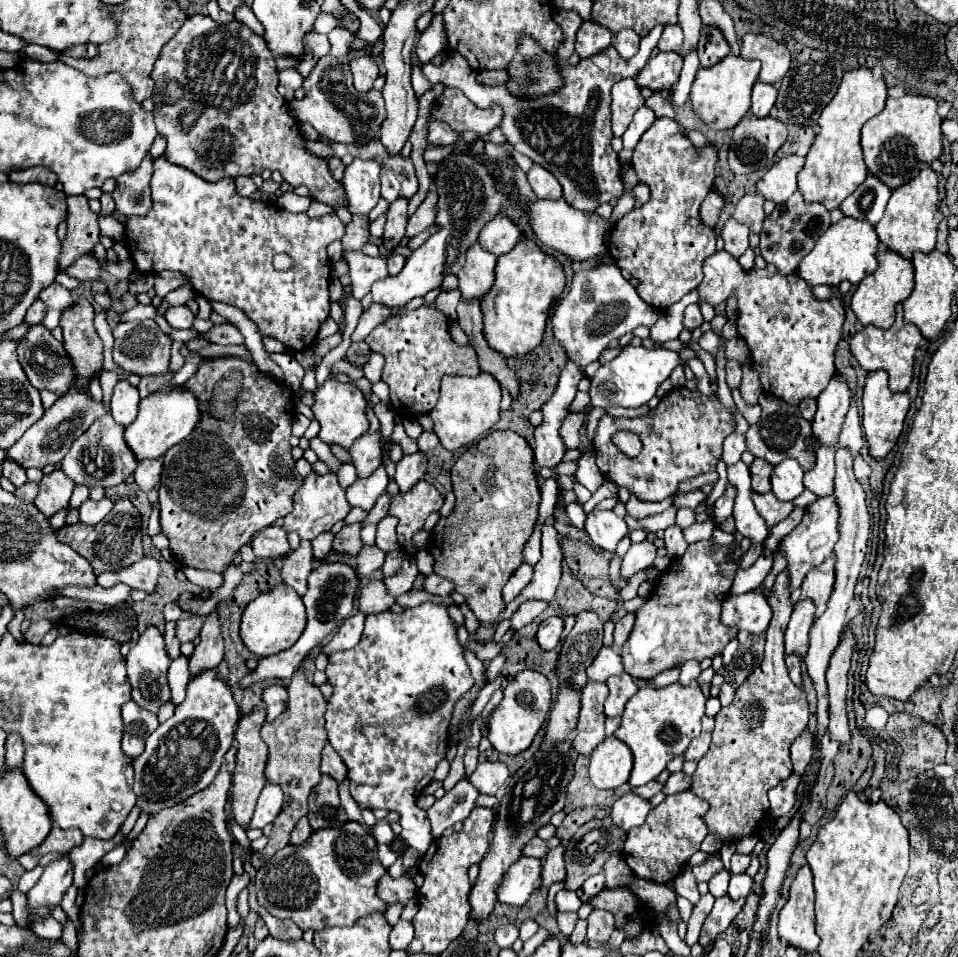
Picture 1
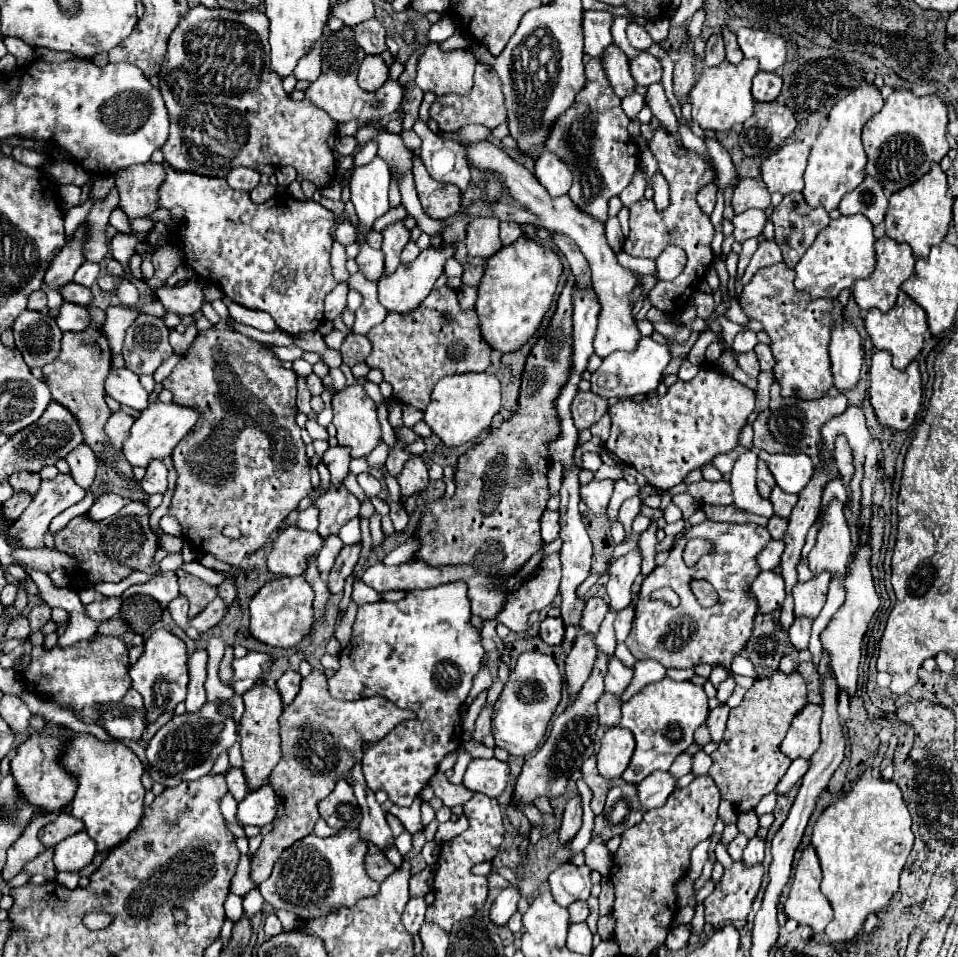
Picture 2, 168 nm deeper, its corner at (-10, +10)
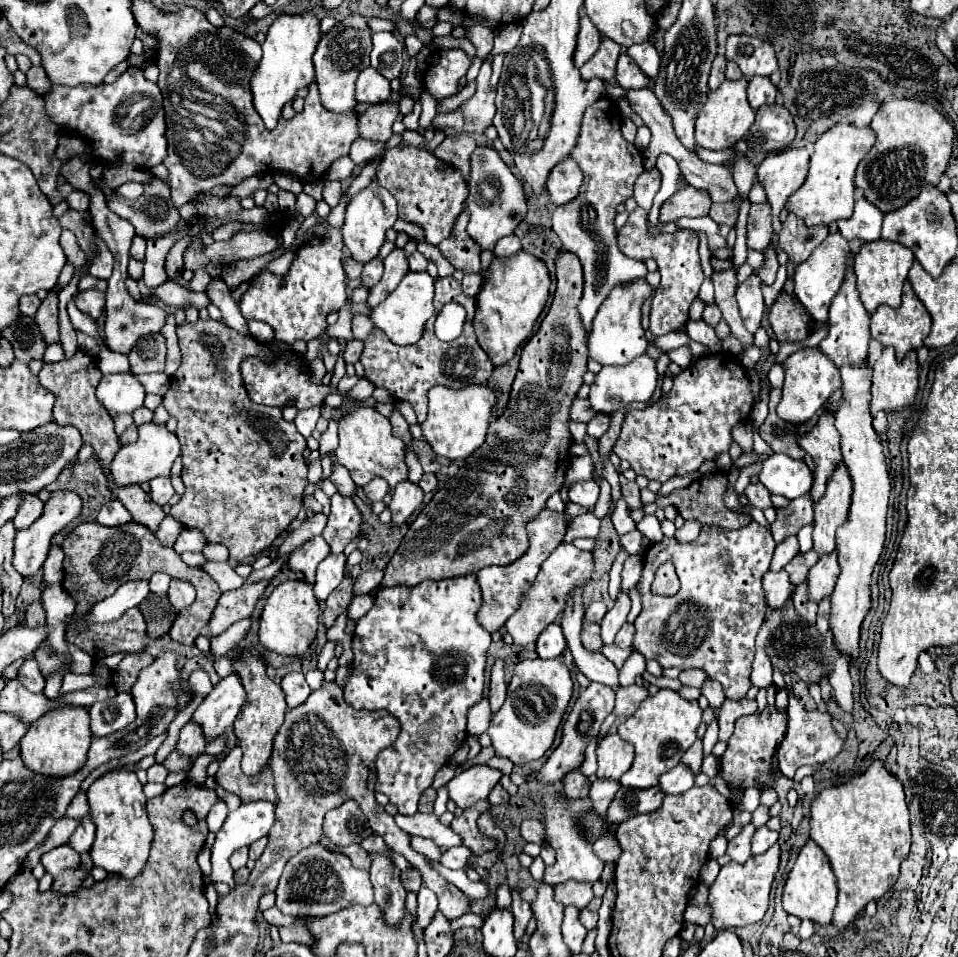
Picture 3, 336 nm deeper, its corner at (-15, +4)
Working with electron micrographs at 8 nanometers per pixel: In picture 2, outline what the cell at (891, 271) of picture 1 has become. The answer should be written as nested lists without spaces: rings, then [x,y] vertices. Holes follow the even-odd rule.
[[[882,237],[876,241],[876,271],[868,279],[860,279],[854,283],[854,299],[860,305],[860,309],[870,311],[870,309],[880,309],[882,313],[890,311],[896,305],[896,295],[900,285],[914,275],[914,263],[916,257],[910,249],[908,243],[898,243],[890,237]]]

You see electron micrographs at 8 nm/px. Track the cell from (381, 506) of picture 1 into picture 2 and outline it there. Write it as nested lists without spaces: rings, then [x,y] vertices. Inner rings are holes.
[[[398,441],[396,451],[390,453],[388,459],[386,459],[386,469],[388,469],[388,473],[390,473],[392,477],[398,477],[398,473],[400,473],[402,467],[404,467],[404,463],[408,461],[408,457],[410,457],[410,455],[404,451],[404,443]]]

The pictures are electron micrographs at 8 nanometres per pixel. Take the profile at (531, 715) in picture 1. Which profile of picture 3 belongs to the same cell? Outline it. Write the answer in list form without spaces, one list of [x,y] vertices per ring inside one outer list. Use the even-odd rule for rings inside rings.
[[[551,623],[537,639],[537,655],[541,659],[525,659],[515,665],[511,683],[507,687],[507,699],[493,715],[487,729],[497,757],[507,757],[515,765],[521,765],[533,759],[541,759],[551,749],[573,691],[569,669],[565,663],[555,659],[565,651],[565,645],[567,643],[563,639],[561,625]]]

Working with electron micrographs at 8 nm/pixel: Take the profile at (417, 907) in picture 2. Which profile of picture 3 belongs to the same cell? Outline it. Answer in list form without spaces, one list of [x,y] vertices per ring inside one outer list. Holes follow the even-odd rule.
[[[423,885],[421,891],[417,893],[417,901],[419,901],[419,907],[417,907],[419,923],[421,923],[421,927],[427,927],[427,923],[431,921],[431,917],[437,911],[437,897],[435,897],[435,893],[429,887]]]

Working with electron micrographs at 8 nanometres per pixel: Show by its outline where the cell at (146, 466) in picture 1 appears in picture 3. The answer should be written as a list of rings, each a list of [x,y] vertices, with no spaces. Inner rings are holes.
[[[159,477],[159,479],[151,481],[151,499],[157,505],[165,505],[173,495],[175,495],[175,491],[173,491],[169,477]]]

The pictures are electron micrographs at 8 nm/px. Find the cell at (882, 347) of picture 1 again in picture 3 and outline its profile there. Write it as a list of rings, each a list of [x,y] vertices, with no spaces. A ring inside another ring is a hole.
[[[909,281],[903,287],[903,303],[899,309],[879,305],[871,315],[871,337],[895,347],[899,359],[903,359],[909,349],[919,349],[929,331],[931,317]]]

